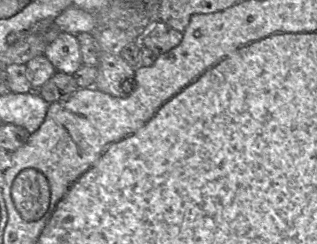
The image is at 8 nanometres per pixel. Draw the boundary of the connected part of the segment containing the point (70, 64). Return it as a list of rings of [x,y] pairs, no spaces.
[[[60,32],[46,48],[44,55],[53,64],[56,72],[73,75],[83,65],[80,44],[74,34]]]

